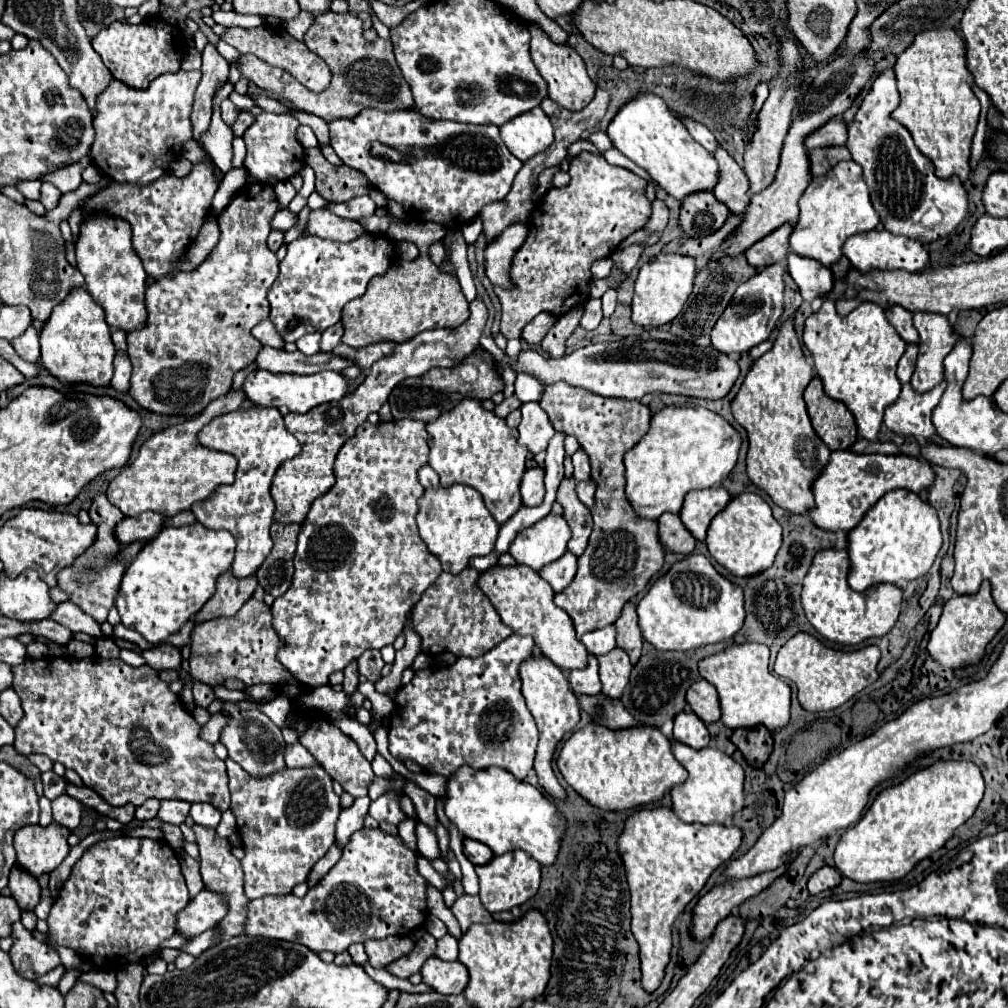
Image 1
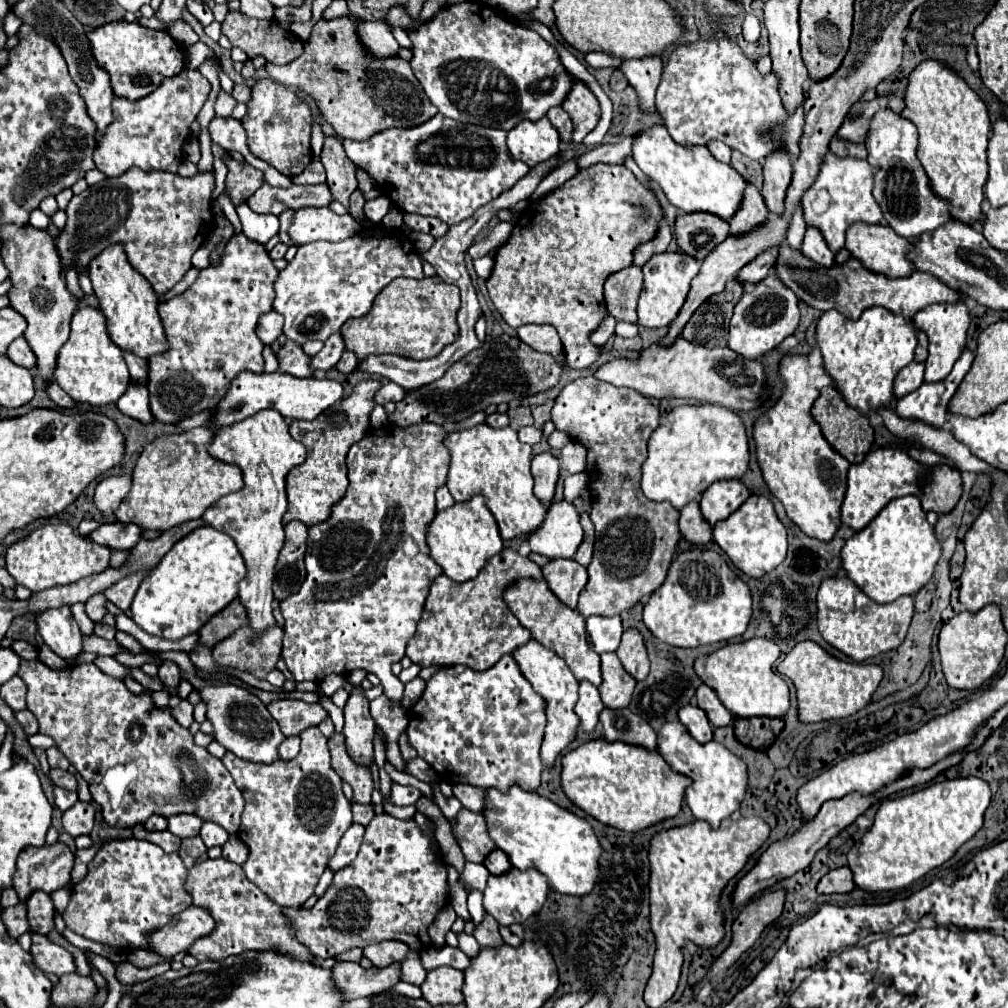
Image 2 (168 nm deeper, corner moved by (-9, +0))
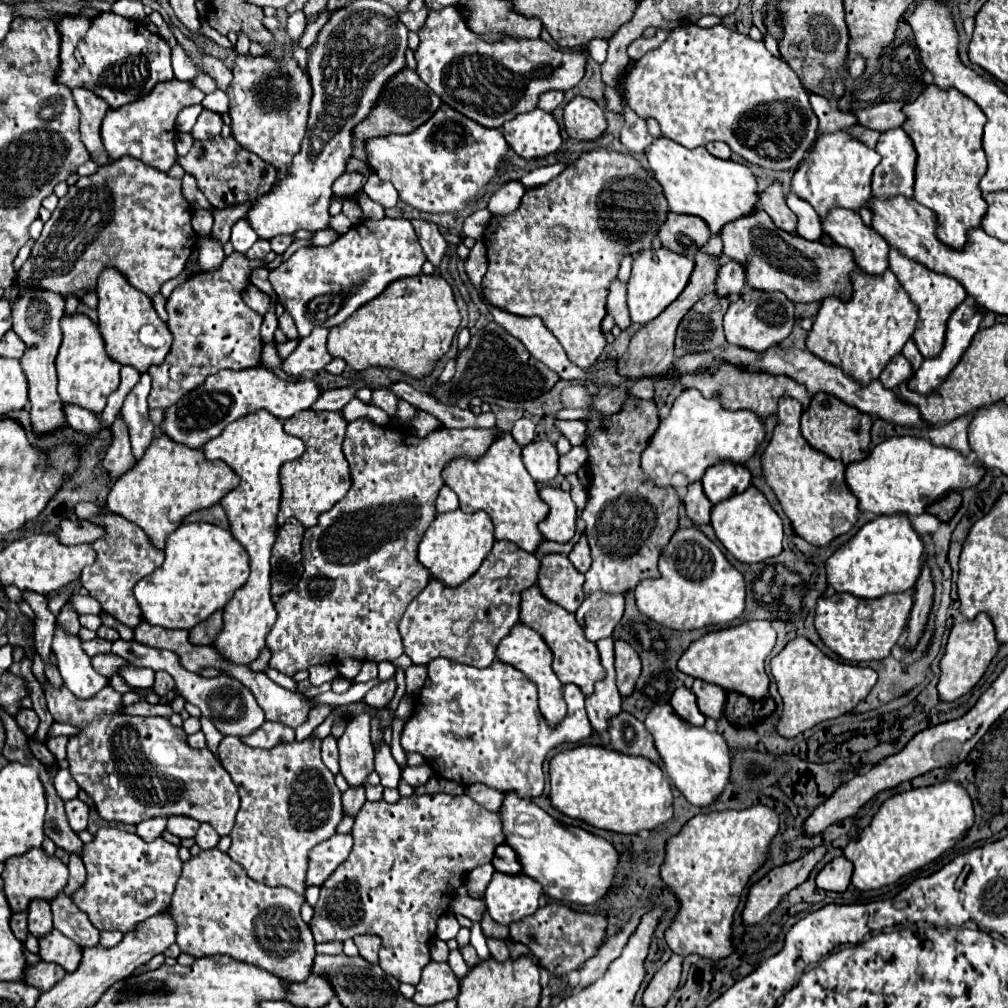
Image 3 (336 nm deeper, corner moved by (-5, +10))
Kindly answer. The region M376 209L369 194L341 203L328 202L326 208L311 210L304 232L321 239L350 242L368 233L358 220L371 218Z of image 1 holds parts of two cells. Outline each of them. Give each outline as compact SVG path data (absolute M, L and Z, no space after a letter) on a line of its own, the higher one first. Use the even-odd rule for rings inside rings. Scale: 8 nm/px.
M368 194L341 203L328 202L326 209L337 216L362 220L363 218L371 218L377 209L377 204L375 204L375 201Z
M326 208L311 210L306 224L306 234L331 241L350 242L368 233L358 220L334 215Z

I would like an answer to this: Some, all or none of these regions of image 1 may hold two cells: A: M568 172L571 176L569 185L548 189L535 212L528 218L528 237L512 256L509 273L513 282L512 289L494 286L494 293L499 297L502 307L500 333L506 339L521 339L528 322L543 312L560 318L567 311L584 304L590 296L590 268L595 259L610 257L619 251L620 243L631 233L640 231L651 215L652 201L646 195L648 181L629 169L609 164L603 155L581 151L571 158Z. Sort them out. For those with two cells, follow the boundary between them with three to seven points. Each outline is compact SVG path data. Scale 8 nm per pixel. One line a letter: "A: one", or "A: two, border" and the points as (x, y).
A: one

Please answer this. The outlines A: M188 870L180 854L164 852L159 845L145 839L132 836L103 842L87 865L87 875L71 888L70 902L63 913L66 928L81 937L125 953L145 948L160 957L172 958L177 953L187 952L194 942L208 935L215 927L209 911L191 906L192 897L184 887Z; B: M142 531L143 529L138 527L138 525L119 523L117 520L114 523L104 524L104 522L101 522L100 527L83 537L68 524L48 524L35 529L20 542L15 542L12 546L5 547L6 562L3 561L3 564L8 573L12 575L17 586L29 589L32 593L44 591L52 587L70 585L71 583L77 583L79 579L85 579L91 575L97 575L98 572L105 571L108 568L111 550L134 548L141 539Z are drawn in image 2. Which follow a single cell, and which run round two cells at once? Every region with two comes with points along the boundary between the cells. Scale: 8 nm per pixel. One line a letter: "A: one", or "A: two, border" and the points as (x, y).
A: two, border (191, 906), (184, 908), (168, 922), (153, 930), (146, 938), (145, 947)
B: two, border (85, 538), (108, 546), (111, 549)

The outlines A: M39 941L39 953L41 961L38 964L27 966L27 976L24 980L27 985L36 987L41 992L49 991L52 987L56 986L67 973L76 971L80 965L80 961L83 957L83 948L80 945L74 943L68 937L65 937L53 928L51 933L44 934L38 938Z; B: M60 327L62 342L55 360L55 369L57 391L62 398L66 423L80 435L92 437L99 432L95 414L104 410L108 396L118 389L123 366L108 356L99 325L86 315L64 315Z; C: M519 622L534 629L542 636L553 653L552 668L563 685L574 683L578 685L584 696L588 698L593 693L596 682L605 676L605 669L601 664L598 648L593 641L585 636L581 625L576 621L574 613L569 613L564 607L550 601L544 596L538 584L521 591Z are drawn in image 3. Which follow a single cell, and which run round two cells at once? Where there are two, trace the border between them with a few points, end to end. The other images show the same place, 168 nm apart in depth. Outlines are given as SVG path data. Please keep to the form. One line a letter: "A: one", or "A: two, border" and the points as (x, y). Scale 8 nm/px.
A: two, border (41, 961), (59, 964), (67, 972)
B: two, border (63, 403), (79, 404), (94, 414)
C: one

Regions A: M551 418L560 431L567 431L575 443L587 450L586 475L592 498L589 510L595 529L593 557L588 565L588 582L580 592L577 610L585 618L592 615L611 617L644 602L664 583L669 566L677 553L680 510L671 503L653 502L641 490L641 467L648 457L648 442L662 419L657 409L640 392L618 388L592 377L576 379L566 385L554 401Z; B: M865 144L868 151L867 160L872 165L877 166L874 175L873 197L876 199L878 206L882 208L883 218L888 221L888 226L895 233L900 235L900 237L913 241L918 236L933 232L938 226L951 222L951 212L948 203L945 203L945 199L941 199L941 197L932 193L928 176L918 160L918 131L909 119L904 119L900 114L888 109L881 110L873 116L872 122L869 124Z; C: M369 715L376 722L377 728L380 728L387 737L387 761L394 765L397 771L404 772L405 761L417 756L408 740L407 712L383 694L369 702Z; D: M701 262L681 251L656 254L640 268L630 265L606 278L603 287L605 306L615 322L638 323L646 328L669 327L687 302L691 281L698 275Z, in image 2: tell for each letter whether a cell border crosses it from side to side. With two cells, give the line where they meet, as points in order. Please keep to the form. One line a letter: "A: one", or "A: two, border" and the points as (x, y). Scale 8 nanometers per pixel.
A: one
B: one
C: two, border (405, 730), (397, 738), (399, 753), (405, 760)
D: two, border (641, 268), (642, 288), (636, 303), (637, 321)

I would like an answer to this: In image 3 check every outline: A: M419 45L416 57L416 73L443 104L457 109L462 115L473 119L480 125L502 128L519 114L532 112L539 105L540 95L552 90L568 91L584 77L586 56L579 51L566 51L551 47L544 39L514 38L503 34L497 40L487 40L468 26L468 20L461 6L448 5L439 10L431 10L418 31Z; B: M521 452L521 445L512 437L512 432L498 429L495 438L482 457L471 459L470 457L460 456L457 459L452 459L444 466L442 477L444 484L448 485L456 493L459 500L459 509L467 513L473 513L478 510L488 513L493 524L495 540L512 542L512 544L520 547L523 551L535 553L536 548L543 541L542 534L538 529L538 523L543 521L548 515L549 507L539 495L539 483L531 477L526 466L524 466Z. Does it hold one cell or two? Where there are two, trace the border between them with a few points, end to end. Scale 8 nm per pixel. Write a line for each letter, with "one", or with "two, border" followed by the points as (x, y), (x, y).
A: one
B: one

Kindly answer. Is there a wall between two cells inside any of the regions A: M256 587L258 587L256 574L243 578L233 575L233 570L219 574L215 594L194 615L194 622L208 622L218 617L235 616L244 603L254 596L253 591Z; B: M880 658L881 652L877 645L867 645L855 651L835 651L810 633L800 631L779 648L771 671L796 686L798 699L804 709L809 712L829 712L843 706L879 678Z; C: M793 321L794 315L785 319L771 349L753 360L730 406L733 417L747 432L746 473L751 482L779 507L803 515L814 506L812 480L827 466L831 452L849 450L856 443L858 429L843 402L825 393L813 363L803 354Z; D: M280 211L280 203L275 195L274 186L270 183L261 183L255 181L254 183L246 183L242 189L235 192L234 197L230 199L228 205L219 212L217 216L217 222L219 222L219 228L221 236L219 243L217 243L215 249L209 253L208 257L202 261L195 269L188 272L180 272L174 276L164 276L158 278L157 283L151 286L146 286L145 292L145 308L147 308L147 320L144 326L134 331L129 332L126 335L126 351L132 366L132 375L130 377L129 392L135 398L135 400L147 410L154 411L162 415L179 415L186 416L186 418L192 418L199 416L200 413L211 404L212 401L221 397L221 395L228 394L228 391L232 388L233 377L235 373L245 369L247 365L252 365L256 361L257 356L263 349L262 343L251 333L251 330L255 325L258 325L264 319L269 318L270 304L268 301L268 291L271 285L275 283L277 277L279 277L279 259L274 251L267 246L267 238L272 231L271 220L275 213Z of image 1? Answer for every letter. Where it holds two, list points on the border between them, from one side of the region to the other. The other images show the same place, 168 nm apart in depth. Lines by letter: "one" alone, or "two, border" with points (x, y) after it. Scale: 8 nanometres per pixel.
A: one
B: one
C: two, border (815, 375), (804, 388), (803, 400), (812, 429), (831, 451)
D: one

